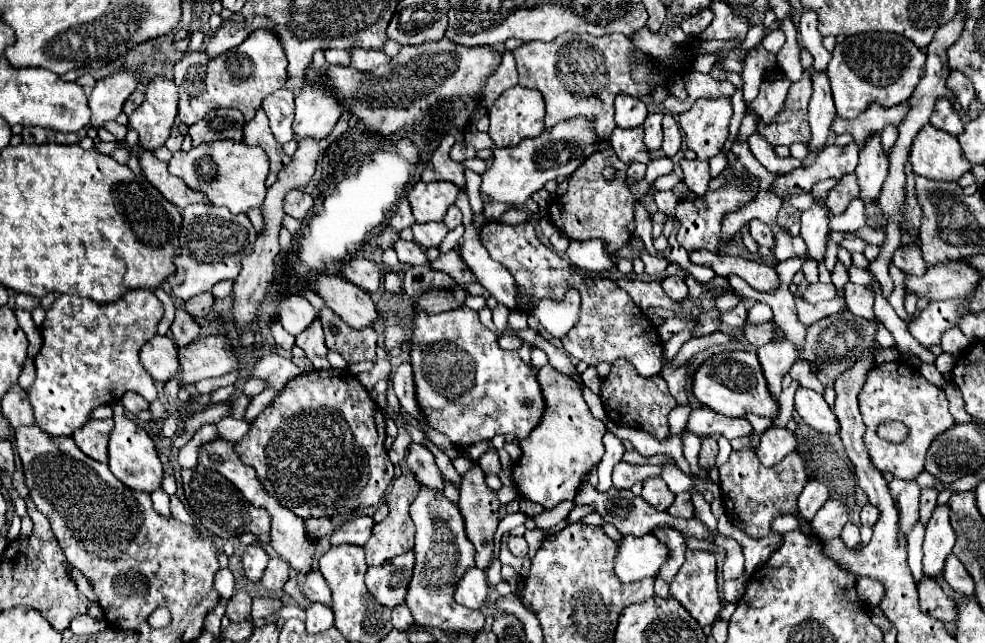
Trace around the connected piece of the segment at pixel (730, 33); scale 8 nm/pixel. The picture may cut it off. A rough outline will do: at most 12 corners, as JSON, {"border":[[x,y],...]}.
{"border":[[713,2],[703,40],[745,42],[751,22],[727,2]]}

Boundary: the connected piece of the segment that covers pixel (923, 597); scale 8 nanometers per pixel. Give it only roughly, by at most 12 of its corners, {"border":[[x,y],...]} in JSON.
{"border":[[935,580],[917,584],[925,614],[941,622],[955,620],[955,602]]}

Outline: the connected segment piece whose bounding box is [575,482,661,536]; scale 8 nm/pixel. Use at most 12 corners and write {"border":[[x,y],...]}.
{"border":[[631,490],[597,492],[575,504],[593,504],[621,534],[649,534],[661,514]]}

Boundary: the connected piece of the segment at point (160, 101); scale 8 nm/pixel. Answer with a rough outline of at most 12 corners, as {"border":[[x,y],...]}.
{"border":[[153,78],[129,116],[139,144],[157,150],[177,116],[177,86]]}

